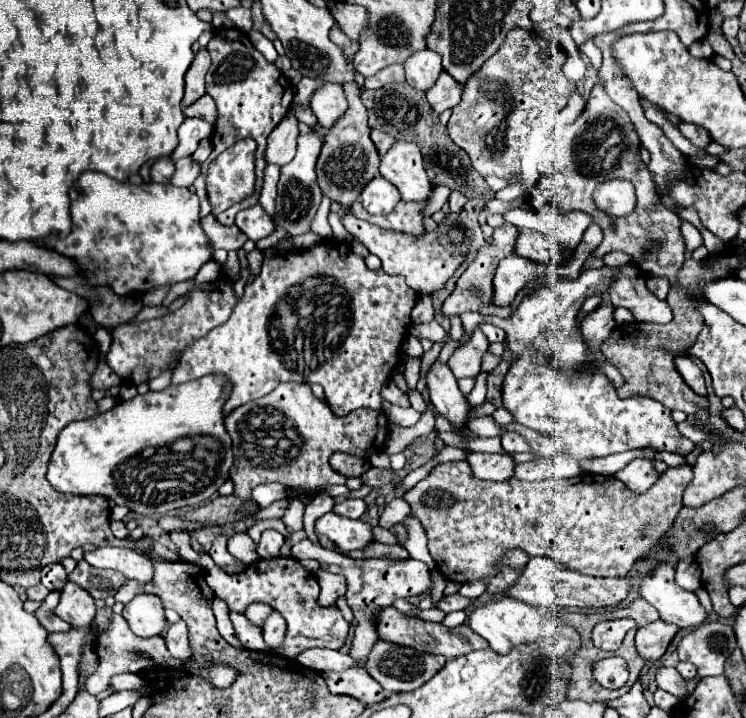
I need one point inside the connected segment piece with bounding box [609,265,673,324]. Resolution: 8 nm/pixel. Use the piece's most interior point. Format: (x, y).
(629, 290)

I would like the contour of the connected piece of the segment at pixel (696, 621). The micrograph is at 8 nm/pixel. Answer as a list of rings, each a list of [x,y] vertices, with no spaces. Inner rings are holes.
[[[663,564],[643,580],[641,596],[659,610],[665,622],[691,630],[705,622],[707,612],[699,604],[699,598],[693,592],[677,586],[673,578],[675,570],[669,564]]]

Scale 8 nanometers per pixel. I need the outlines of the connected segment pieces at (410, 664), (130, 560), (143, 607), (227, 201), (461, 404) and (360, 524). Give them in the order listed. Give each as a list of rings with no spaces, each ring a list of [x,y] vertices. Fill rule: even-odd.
[[[377,640],[377,644],[371,648],[371,652],[367,656],[365,670],[387,692],[411,692],[411,690],[417,690],[421,684],[425,684],[429,678],[433,678],[433,674],[439,672],[439,668],[445,662],[447,662],[445,656],[419,652],[419,650],[413,650],[413,648],[407,648],[407,646],[399,646],[399,644],[387,642],[387,640]]]
[[[97,548],[95,552],[87,552],[85,560],[95,568],[111,568],[125,574],[131,580],[147,582],[153,578],[153,562],[127,548]]]
[[[137,596],[123,608],[123,618],[127,620],[133,634],[149,638],[159,636],[165,626],[165,610],[157,596]]]
[[[253,138],[239,140],[225,152],[221,152],[211,164],[209,164],[209,174],[207,174],[207,194],[209,194],[209,204],[213,208],[213,214],[225,212],[229,206],[235,202],[245,200],[249,194],[253,194],[255,188],[255,150],[257,144]]]
[[[433,362],[425,376],[425,386],[429,390],[431,404],[439,410],[439,414],[451,420],[455,426],[465,426],[469,404],[459,392],[457,378],[453,376],[451,368],[443,362]]]
[[[333,512],[325,514],[315,524],[315,534],[329,536],[343,552],[363,550],[373,542],[373,528],[363,520],[351,520]]]

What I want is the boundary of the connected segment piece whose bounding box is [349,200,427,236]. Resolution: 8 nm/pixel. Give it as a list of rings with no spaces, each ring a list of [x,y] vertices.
[[[401,200],[391,214],[385,216],[371,216],[369,212],[365,212],[365,208],[361,206],[361,202],[355,202],[349,210],[353,212],[353,216],[367,220],[371,224],[383,226],[383,228],[391,228],[391,230],[399,230],[399,232],[411,232],[411,234],[423,234],[423,214],[421,210],[427,206],[427,202],[405,202]]]

